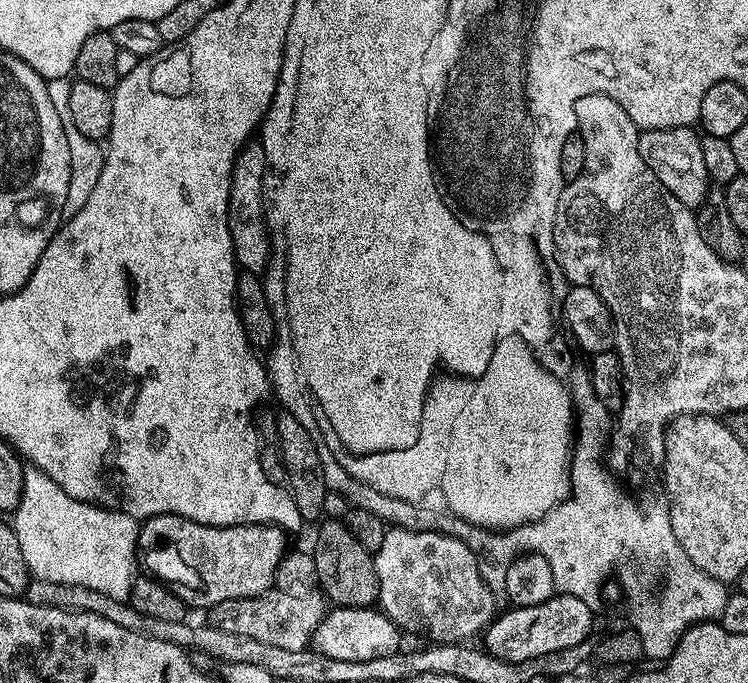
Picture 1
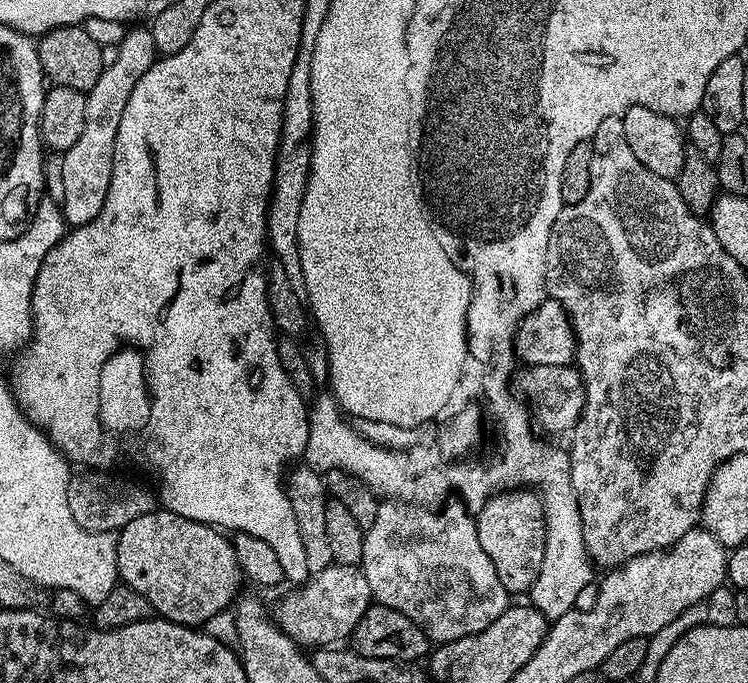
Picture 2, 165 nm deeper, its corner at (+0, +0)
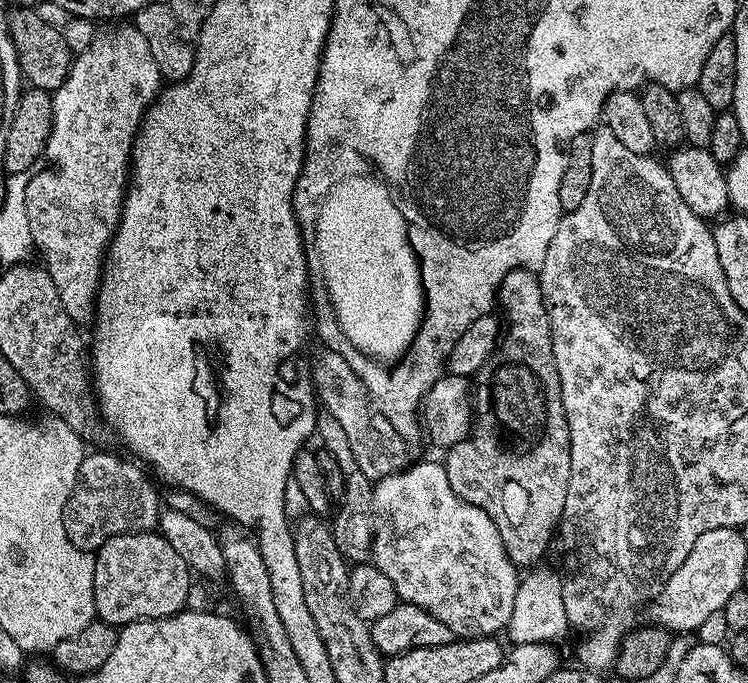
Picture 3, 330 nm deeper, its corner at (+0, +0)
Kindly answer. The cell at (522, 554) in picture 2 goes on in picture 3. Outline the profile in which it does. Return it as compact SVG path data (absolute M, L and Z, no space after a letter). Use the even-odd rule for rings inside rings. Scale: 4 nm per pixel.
M516 268L506 274L498 289L498 304L504 307L502 320L507 328L492 357L474 377L472 430L465 440L447 449L445 456L448 457L443 457L442 463L454 494L467 504L478 506L492 519L510 562L517 569L528 570L541 563L539 560L543 558L548 543L551 540L553 543L560 527L562 510L566 506L566 486L572 477L570 426L562 404L562 382L554 362L552 327L542 298L539 275L527 268Z

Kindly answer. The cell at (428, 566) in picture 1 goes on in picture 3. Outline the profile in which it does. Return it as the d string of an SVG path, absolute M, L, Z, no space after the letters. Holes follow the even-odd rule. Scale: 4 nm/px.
M424 460L421 464L410 464L375 481L375 536L371 559L376 568L394 582L396 595L403 603L418 606L426 610L426 614L438 618L438 622L452 631L453 637L492 638L503 633L510 622L510 614L514 614L518 569L510 562L494 522L481 508L467 504L454 494L443 463Z

